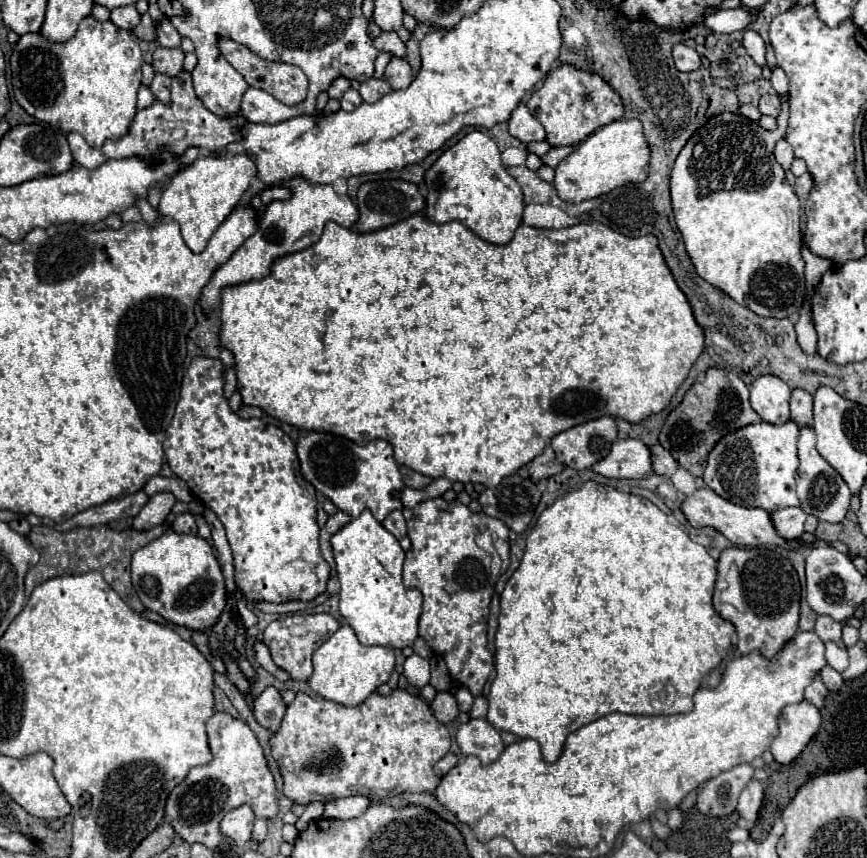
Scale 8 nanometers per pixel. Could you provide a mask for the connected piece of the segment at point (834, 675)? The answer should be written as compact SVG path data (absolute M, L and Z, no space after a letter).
M825 666L825 668L821 670L821 680L825 682L825 686L827 686L829 690L839 690L841 684L843 684L841 674L839 674L837 670L833 670L831 666Z

